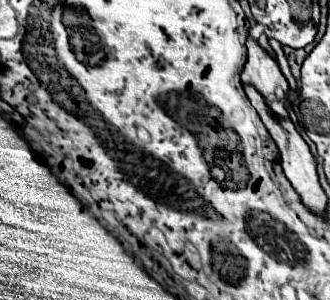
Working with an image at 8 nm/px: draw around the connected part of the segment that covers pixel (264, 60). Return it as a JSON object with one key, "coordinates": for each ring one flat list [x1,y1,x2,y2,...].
{"coordinates":[[247,38,247,62,241,72,241,82,255,86,265,98,267,106,281,118,287,118,285,102,289,92,289,82,281,74,279,64,271,58,255,38]]}

